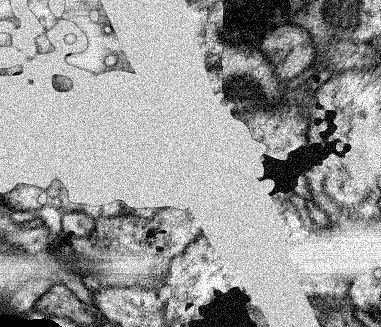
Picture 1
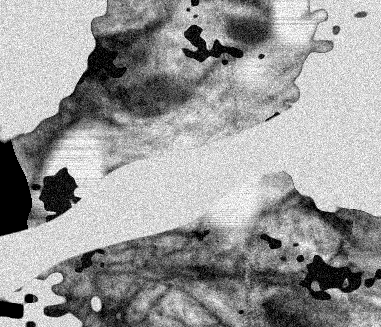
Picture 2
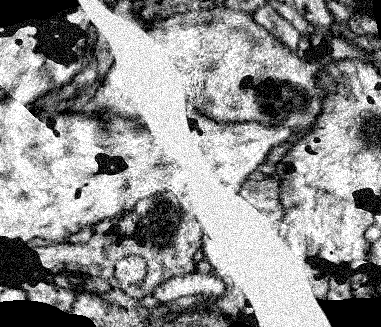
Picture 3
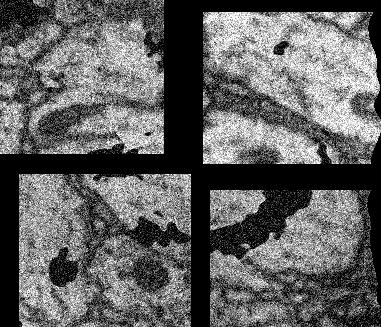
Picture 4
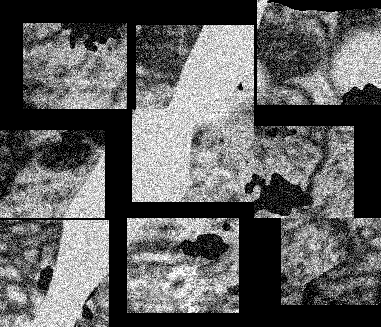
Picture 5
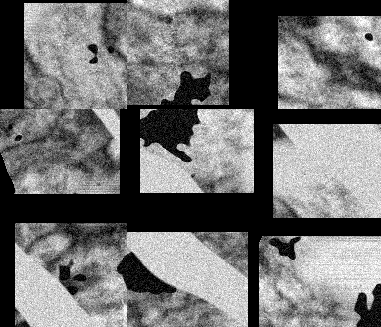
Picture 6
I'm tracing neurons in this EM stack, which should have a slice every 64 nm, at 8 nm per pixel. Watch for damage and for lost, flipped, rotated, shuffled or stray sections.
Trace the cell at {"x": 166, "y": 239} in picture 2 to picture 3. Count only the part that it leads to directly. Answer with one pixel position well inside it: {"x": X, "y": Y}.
{"x": 79, "y": 238}

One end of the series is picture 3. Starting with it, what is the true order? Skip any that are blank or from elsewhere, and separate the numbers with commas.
3, 4, 6, 1, 2, 5

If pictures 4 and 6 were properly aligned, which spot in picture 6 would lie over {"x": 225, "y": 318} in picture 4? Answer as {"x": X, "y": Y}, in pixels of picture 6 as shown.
{"x": 219, "y": 50}

